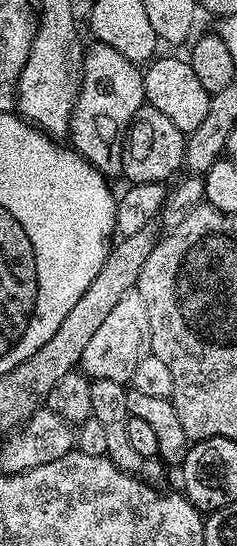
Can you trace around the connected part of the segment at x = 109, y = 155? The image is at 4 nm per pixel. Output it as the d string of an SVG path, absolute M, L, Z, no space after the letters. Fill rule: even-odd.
M92 44L83 54L83 78L79 84L79 94L71 116L70 144L76 153L108 179L117 178L123 171L123 146L127 140L127 128L131 125L133 115L145 103L143 100L143 69L136 62L125 59L121 51L113 51L108 45Z

